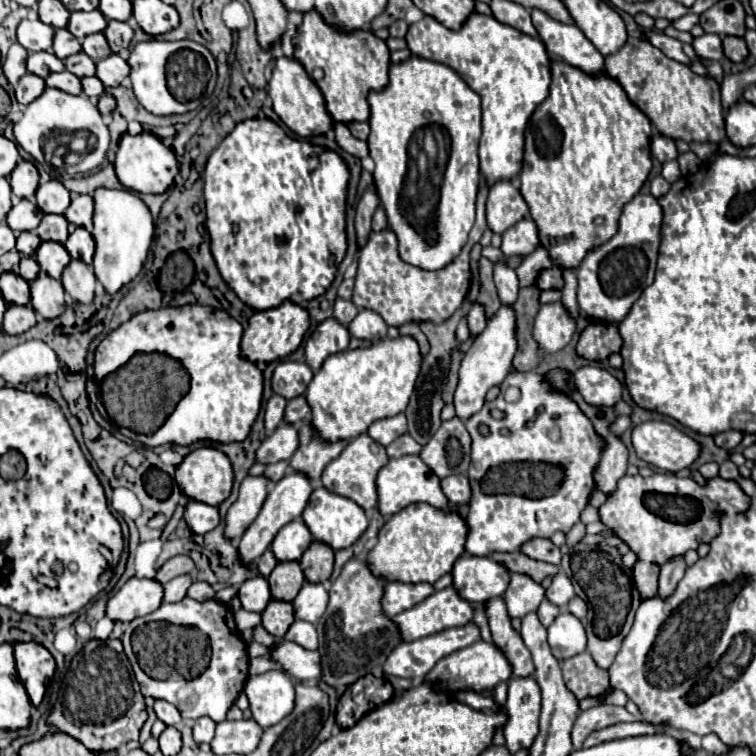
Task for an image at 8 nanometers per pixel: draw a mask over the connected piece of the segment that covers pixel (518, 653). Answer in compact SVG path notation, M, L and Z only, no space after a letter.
M492 598L486 602L486 614L490 620L490 632L494 644L504 652L506 660L512 664L512 678L526 678L534 674L534 664L528 648L524 646L520 634L510 626L506 606L502 598Z

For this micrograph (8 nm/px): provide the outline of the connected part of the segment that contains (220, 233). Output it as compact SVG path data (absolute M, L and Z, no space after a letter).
M268 118L240 122L210 154L204 172L210 248L224 282L244 304L254 310L276 308L284 300L302 304L330 288L336 268L346 254L344 208L348 178L348 168L336 152L292 138Z

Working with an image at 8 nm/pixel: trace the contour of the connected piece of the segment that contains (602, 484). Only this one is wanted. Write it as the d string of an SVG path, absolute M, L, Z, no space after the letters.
M616 436L604 438L604 452L600 452L600 468L596 468L596 488L604 494L616 490L616 482L626 474L628 450Z

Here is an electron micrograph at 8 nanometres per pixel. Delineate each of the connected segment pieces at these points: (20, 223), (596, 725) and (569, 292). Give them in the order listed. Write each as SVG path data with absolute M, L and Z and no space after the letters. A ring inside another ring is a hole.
M16 200L12 210L8 212L8 226L14 232L24 232L24 230L34 230L40 220L42 220L40 208L32 200Z
M600 704L594 708L588 708L578 714L572 730L572 744L576 750L582 748L582 742L586 740L588 734L594 730L602 730L606 726L618 724L618 722L634 722L638 720L632 716L624 706L610 706L610 704Z
M564 270L566 286L562 290L562 304L572 312L572 318L578 318L578 302L576 302L576 274L572 270Z

